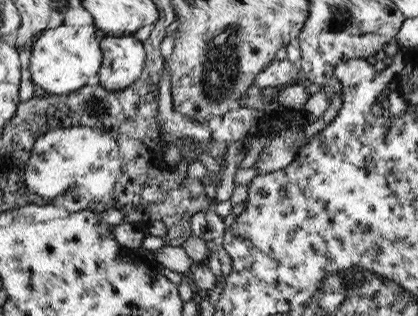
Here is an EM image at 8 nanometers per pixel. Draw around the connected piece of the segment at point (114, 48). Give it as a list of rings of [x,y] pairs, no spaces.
[[[135,35],[105,36],[100,42],[105,54],[95,81],[108,91],[122,91],[133,86],[145,69],[144,43]]]

